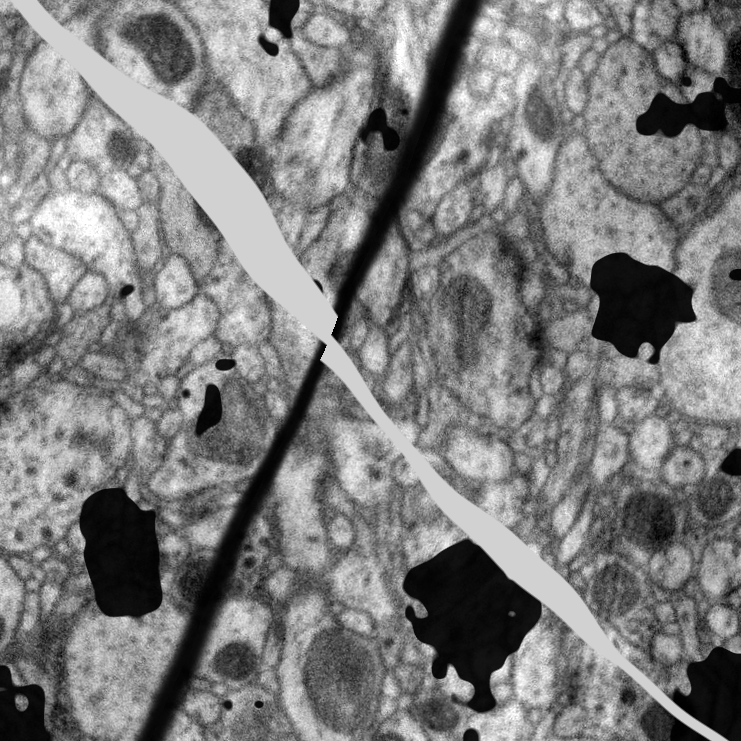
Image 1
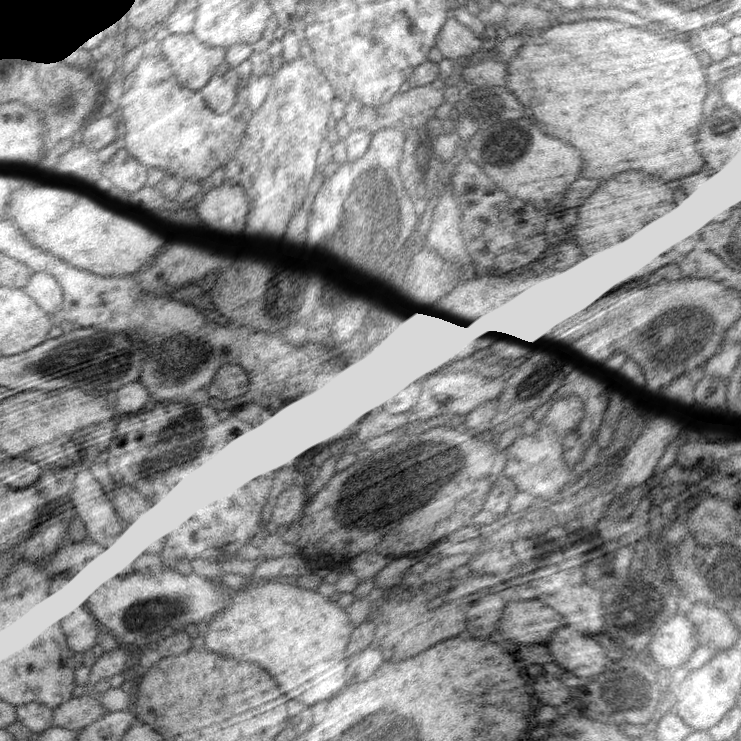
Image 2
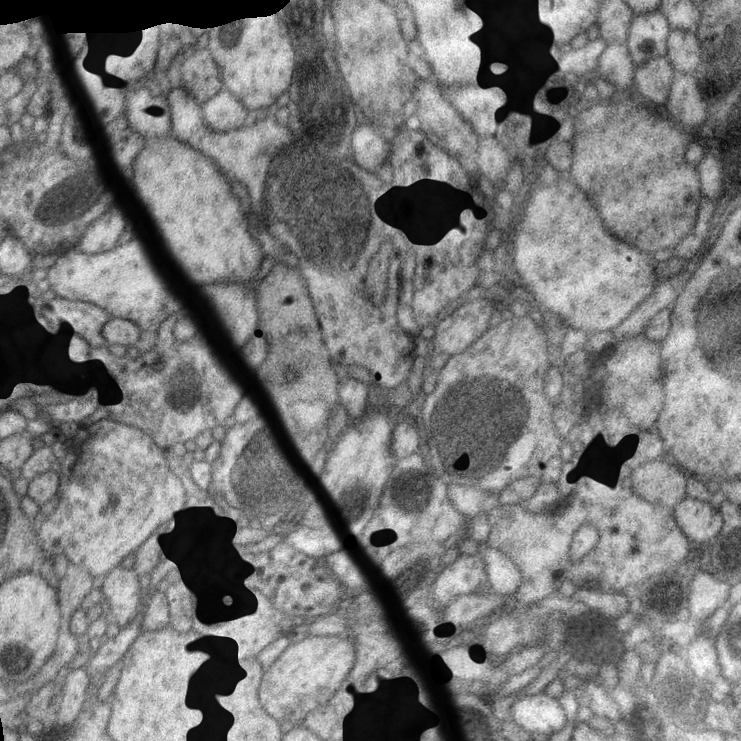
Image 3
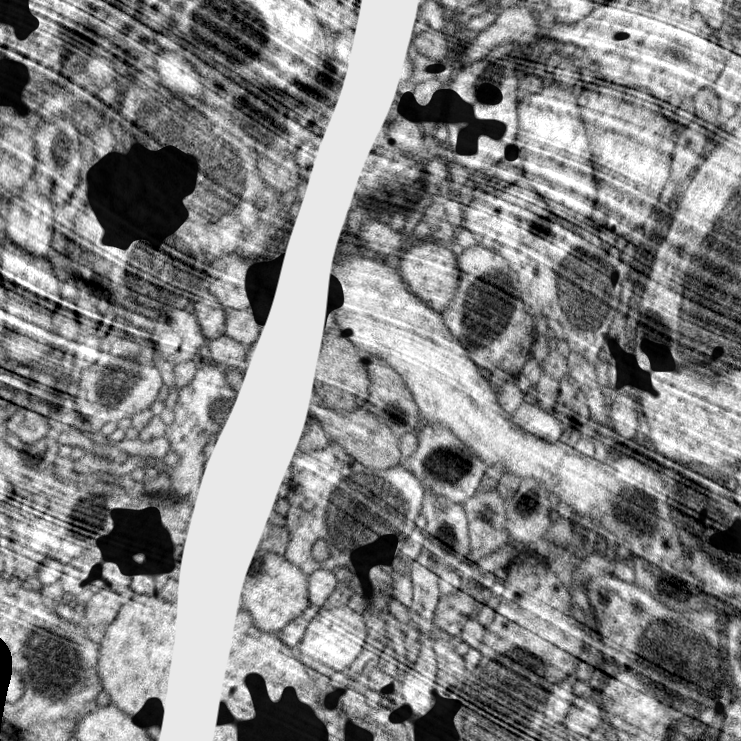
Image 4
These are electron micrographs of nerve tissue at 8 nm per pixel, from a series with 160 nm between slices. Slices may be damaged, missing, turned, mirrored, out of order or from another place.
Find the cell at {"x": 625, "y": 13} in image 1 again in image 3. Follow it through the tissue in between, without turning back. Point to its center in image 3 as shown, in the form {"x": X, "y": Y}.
{"x": 615, "y": 18}

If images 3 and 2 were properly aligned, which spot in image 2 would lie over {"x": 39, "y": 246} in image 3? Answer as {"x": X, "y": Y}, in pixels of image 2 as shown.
{"x": 96, "y": 72}

